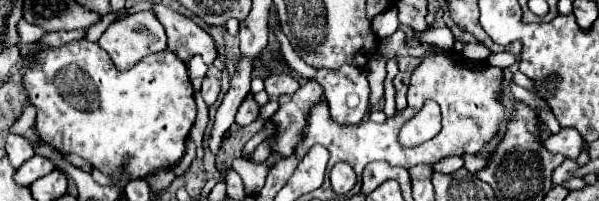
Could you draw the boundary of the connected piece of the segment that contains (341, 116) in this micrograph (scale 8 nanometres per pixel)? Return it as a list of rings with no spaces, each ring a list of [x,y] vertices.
[[[279,27],[275,29],[275,33],[277,33],[277,39],[281,41],[283,57],[285,57],[285,61],[289,63],[289,67],[291,67],[297,75],[301,75],[301,77],[305,77],[305,79],[317,79],[317,83],[323,85],[325,97],[327,97],[327,105],[329,105],[329,113],[331,113],[333,121],[337,121],[337,123],[341,123],[341,125],[359,125],[361,119],[363,119],[363,115],[365,115],[367,109],[369,109],[369,83],[367,83],[365,71],[359,69],[359,67],[355,67],[355,65],[343,65],[341,69],[335,69],[335,71],[333,71],[333,69],[313,69],[313,67],[309,67],[309,65],[291,49],[289,39],[281,33]]]

